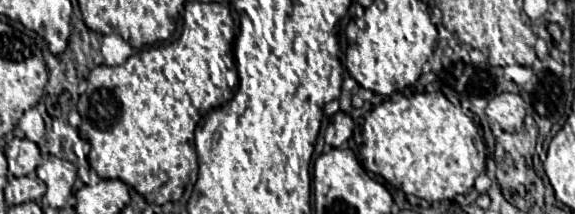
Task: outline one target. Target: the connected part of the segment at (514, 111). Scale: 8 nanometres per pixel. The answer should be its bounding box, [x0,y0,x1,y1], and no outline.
[485,92,525,132]

